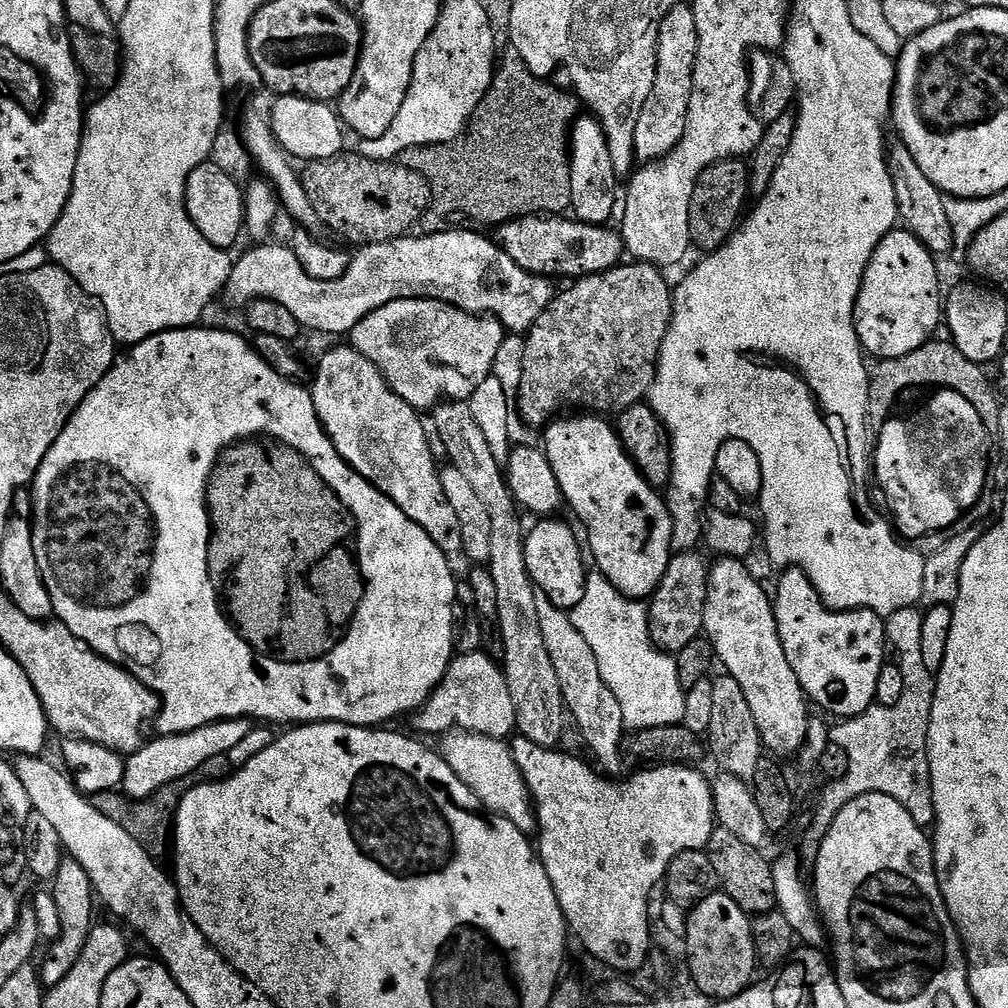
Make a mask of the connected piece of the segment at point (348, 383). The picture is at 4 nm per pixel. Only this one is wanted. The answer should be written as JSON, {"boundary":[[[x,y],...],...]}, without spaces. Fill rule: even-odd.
{"boundary":[[[351,346],[336,348],[333,352],[326,353],[320,364],[315,365],[315,369],[316,381],[311,390],[312,401],[318,418],[332,439],[338,454],[351,468],[360,470],[363,469],[363,464],[368,464],[367,471],[378,481],[385,496],[389,496],[418,526],[425,528],[432,536],[432,541],[445,554],[459,553],[463,546],[463,538],[458,531],[459,520],[444,496],[441,473],[438,471],[435,458],[432,457],[432,448],[428,445],[428,432],[420,421],[421,413],[411,408],[389,386],[374,362],[367,360]]]}

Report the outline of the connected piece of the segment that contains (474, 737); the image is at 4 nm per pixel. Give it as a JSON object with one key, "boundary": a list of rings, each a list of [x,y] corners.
{"boundary":[[[458,730],[443,737],[441,742],[440,752],[445,762],[487,811],[500,814],[504,810],[505,819],[525,834],[535,829],[537,818],[525,785],[520,782],[518,785],[504,783],[504,780],[521,779],[521,771],[511,756],[511,747],[505,741]]]}

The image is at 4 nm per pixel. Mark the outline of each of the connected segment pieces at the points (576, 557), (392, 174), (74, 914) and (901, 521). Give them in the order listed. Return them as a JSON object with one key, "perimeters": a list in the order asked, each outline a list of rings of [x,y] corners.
{"perimeters":[[[[544,518],[531,529],[527,529],[524,538],[524,557],[526,570],[537,589],[545,592],[553,606],[563,610],[571,610],[582,601],[584,587],[589,573],[584,570],[584,556],[580,553],[580,544],[572,533],[572,528],[560,518]]],[[[348,155],[313,160],[302,172],[304,195],[307,203],[312,203],[317,218],[346,239],[353,240],[356,246],[385,244],[409,235],[430,203],[430,189],[424,175],[399,162]]],[[[66,856],[63,857],[59,865],[59,870],[52,882],[52,893],[57,906],[60,924],[58,933],[60,936],[53,944],[48,958],[43,966],[40,966],[41,983],[48,988],[58,985],[67,976],[71,968],[78,960],[88,935],[94,926],[92,912],[95,902],[95,888],[92,887],[89,875],[83,870],[77,859]]],[[[942,388],[935,395],[921,412],[902,420],[886,421],[876,440],[876,480],[892,503],[892,512],[896,515],[895,531],[908,542],[916,542],[912,540],[920,540],[931,532],[940,532],[958,523],[964,512],[979,502],[984,487],[990,484],[988,428],[984,425],[986,417],[983,411],[961,392]]]]}

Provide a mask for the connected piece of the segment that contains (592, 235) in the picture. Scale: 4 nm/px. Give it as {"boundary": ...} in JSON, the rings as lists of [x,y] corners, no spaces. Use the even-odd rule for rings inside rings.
{"boundary":[[[541,214],[539,216],[525,216],[523,220],[511,220],[508,224],[499,225],[499,243],[509,258],[522,270],[532,272],[536,276],[572,276],[568,278],[583,278],[585,276],[597,276],[616,268],[626,256],[624,237],[614,227],[604,224],[588,224],[580,219],[570,218],[564,214]]]}

